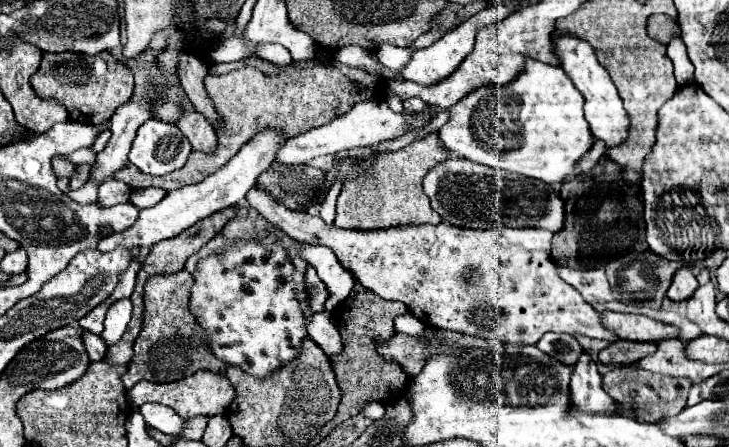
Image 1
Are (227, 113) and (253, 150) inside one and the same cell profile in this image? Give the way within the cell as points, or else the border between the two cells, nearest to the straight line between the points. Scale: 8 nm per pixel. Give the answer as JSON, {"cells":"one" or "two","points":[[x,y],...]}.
{"cells":"two","points":[[218,169],[229,163],[230,159],[248,141],[251,141],[251,138],[256,137],[263,130],[277,129],[287,138]]}

